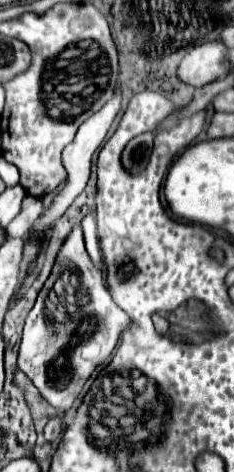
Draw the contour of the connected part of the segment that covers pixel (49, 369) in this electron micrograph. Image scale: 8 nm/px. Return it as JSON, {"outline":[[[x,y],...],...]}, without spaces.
{"outline":[[[74,227],[62,245],[54,269],[44,283],[36,305],[26,317],[24,335],[18,353],[18,369],[28,375],[46,403],[60,411],[44,427],[44,437],[56,441],[62,435],[62,415],[72,407],[92,371],[110,359],[122,333],[132,325],[132,319],[114,303],[106,289],[102,271],[90,261],[84,249],[82,229]]]}

